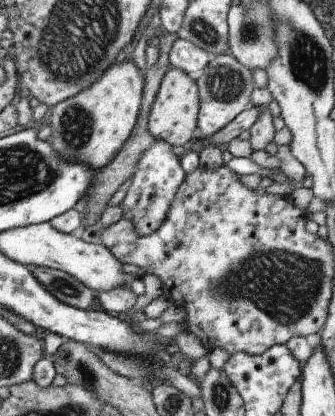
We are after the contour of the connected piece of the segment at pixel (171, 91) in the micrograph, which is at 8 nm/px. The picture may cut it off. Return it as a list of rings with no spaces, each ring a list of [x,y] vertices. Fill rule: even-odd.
[[[168,68],[164,77],[160,79],[158,91],[156,91],[147,115],[149,134],[155,140],[164,141],[174,149],[180,145],[186,145],[190,139],[194,140],[195,130],[197,129],[195,121],[199,107],[199,96],[200,93],[197,90],[194,78],[179,69]]]

